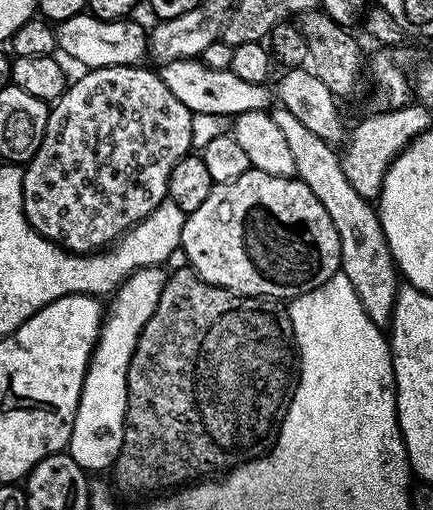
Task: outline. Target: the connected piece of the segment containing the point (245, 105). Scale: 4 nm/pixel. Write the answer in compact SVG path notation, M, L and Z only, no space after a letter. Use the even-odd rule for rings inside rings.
M197 58L166 61L159 73L177 100L192 114L221 114L233 118L241 113L266 111L273 100L270 85L242 81L230 69L211 69Z

